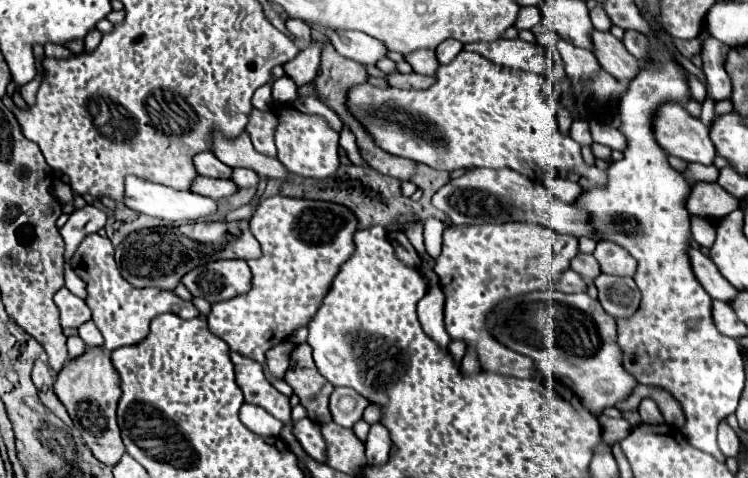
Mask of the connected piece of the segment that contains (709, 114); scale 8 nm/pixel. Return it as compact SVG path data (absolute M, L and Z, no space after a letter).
M706 98L702 103L702 112L700 119L706 126L710 126L715 118L715 102L710 98Z

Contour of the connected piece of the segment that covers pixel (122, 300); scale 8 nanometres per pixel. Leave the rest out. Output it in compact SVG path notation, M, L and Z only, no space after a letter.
M99 234L87 236L81 246L77 248L73 260L73 270L85 280L87 284L87 304L93 312L93 322L99 328L99 332L105 338L105 348L109 352L121 348L121 346L133 346L141 342L147 336L149 322L157 314L173 312L181 318L193 318L193 302L185 302L175 292L159 290L159 288L133 288L125 278L121 278L115 260L113 260L113 244L109 238L103 238Z

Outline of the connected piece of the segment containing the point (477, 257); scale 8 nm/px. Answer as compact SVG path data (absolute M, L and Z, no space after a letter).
M507 222L507 224L481 224L481 226L451 226L443 232L443 252L437 258L435 274L441 280L445 292L445 326L451 338L465 340L469 346L475 346L483 370L527 378L519 380L560 380L563 386L569 386L575 392L575 386L569 378L557 378L543 374L533 368L533 360L521 356L503 344L497 344L487 334L485 314L505 298L513 298L531 290L547 288L557 276L569 268L575 248L553 248L557 234L551 228L527 222Z

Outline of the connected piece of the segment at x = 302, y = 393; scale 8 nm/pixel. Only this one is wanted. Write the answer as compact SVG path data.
M307 342L297 344L289 356L289 368L283 380L299 396L299 404L307 410L307 418L317 424L331 422L329 396L333 386L319 374L311 358L311 348Z

